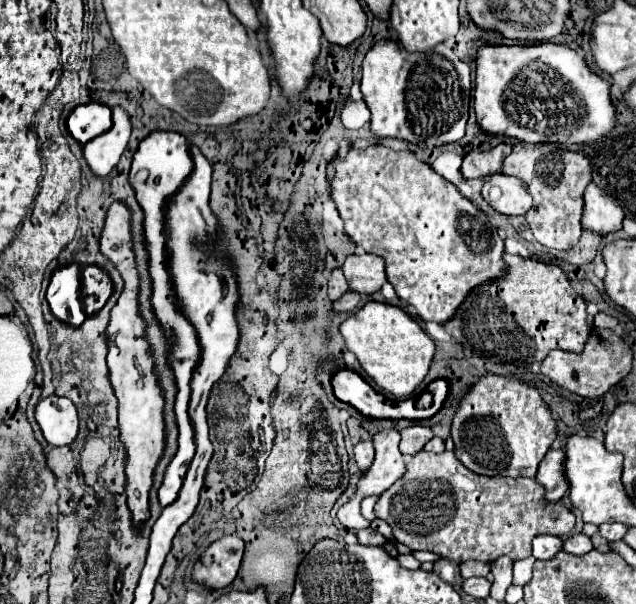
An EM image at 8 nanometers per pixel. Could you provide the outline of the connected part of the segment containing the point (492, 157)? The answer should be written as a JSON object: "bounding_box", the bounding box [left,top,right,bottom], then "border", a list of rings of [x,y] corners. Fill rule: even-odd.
{"bounding_box":[462,142,512,178],"border":[[[502,142],[490,152],[466,154],[466,158],[462,162],[462,176],[464,178],[486,178],[486,176],[500,172],[500,166],[502,166],[506,154],[510,154],[510,150],[512,150],[512,146]]]}

